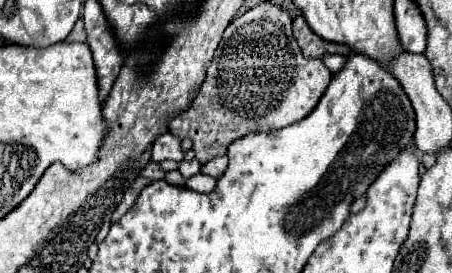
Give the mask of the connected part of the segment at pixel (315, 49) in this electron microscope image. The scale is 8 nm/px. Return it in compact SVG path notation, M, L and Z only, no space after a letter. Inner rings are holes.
M296 16L292 26L294 26L294 38L298 40L298 46L300 46L300 50L306 58L322 58L326 54L340 54L340 56L350 56L352 54L352 50L348 46L332 44L332 42L322 40L320 36L316 36L308 28L308 24L302 16Z

